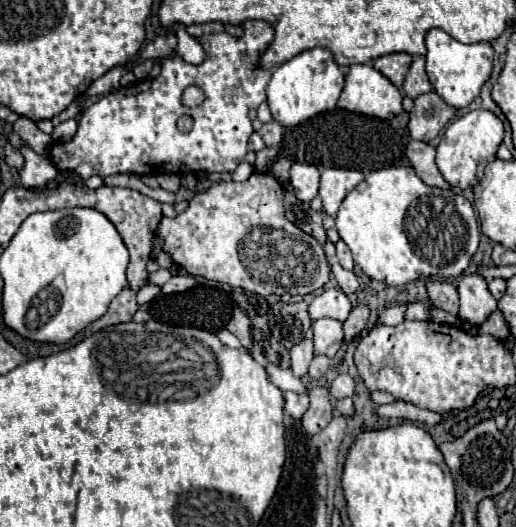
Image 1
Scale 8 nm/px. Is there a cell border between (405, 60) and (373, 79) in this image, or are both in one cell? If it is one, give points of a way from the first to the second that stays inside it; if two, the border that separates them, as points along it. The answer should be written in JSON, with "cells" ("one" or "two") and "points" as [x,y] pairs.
{"cells":"two","points":[[375,68],[379,70],[379,72],[381,72],[383,76],[389,78],[389,80],[393,82],[395,86],[401,88]]}

